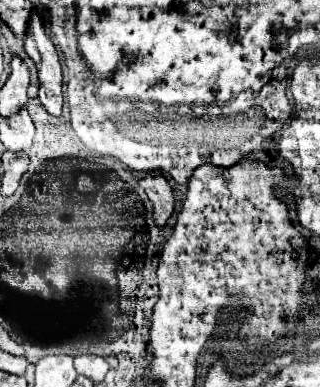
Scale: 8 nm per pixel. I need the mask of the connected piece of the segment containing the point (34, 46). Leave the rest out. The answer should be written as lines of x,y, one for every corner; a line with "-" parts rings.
31,16
29,30
25,36
25,52
35,62
39,72
39,100
51,116
61,116
63,108
63,86
61,86
61,64
57,50
49,36
43,32
43,22
39,16

